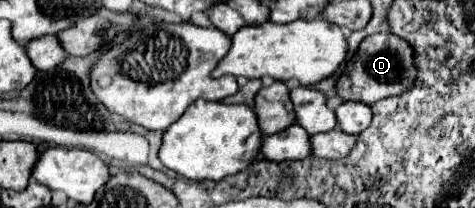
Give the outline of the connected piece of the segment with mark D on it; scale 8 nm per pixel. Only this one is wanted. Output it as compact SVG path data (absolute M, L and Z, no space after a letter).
M376 33L376 35L368 35L360 43L356 51L356 59L354 57L348 59L344 73L336 81L336 95L342 101L358 101L364 105L372 105L380 99L394 97L410 89L414 77L416 77L416 69L412 63L412 47L406 41L400 41L400 37L392 37L390 33Z

